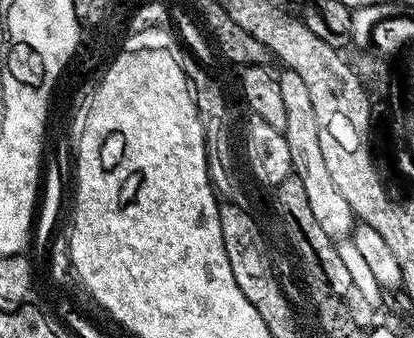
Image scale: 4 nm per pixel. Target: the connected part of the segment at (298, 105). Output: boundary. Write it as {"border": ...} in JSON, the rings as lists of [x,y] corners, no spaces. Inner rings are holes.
{"border":[[[283,68],[278,73],[281,86],[281,103],[285,106],[285,126],[281,130],[285,142],[289,142],[289,158],[292,173],[301,178],[305,185],[305,195],[309,198],[309,207],[313,209],[313,218],[317,218],[321,230],[332,238],[347,238],[352,235],[357,223],[349,202],[341,198],[329,170],[325,170],[325,157],[321,155],[321,146],[317,142],[317,118],[313,118],[313,102],[309,102],[309,90],[305,82],[293,70]]]}

